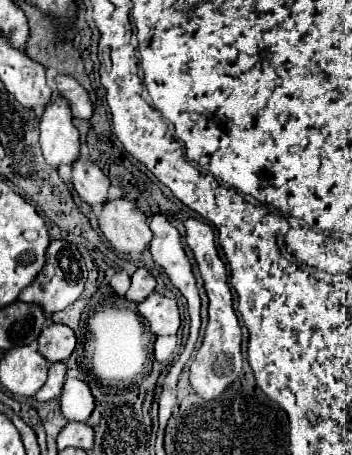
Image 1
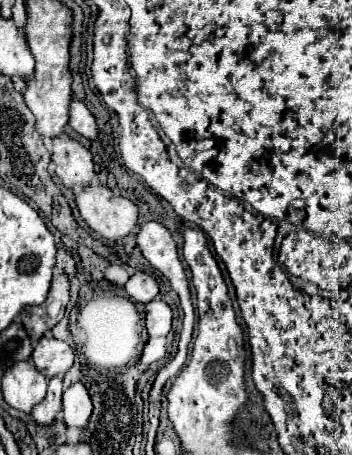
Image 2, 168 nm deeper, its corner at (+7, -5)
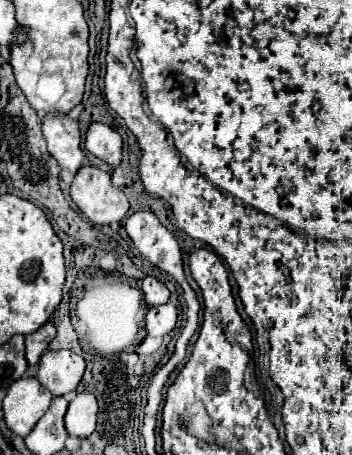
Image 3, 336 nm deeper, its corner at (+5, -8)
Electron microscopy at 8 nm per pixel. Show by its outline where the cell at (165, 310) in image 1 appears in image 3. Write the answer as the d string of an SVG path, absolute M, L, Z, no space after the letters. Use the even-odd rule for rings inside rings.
M166 302L162 306L150 308L146 314L146 332L148 336L166 336L176 326L176 306Z

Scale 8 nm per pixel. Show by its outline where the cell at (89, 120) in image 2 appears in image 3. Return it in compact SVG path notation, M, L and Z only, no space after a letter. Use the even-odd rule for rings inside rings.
M90 122L86 130L86 150L116 168L122 158L122 138L110 126Z

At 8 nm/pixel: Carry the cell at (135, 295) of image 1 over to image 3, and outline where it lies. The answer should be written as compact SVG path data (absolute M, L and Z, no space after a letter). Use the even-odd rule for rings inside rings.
M146 276L140 284L140 290L144 292L144 300L150 306L160 306L160 304L168 302L168 296L170 296L168 288L154 276Z

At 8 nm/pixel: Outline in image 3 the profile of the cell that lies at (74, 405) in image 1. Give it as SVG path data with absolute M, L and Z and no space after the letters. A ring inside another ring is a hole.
M78 392L70 398L66 412L66 430L70 436L90 436L96 428L98 402L90 392Z

